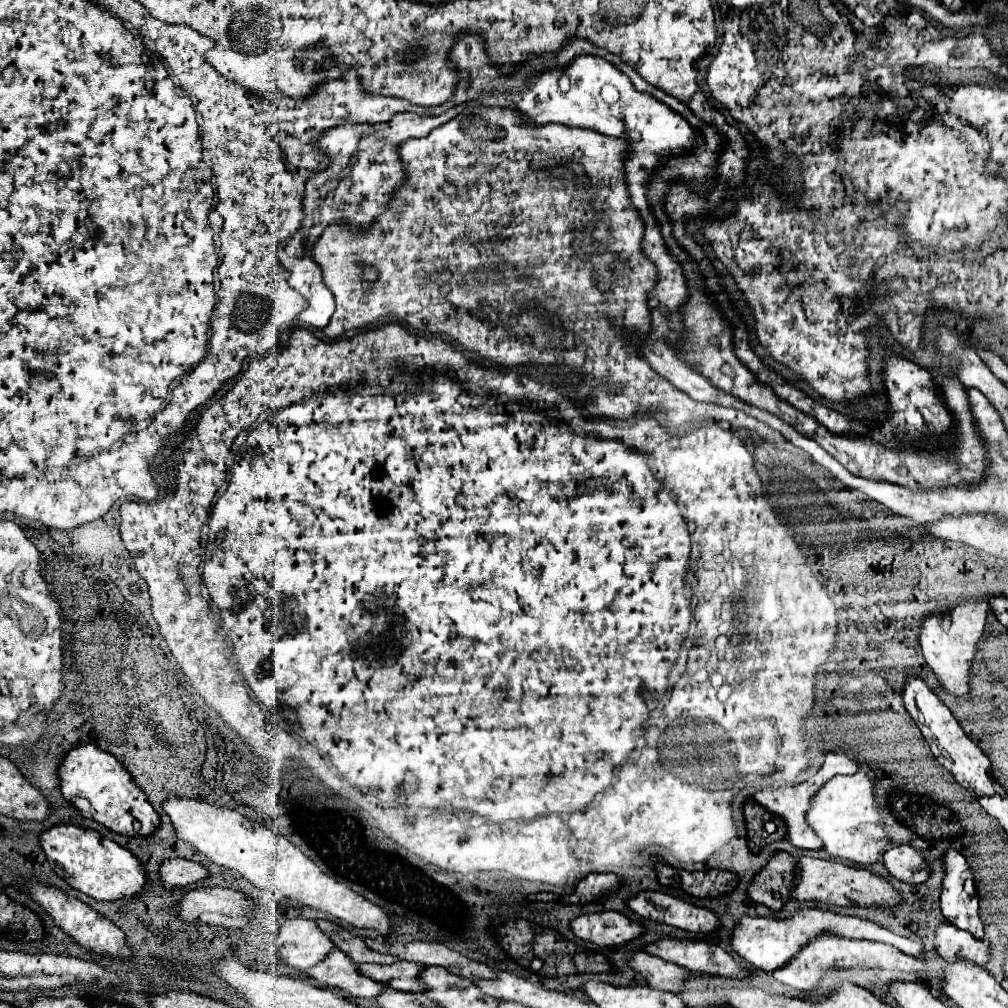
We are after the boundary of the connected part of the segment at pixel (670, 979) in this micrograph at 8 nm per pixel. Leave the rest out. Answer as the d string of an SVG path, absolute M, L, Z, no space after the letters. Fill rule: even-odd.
M635 951L629 959L629 965L637 973L641 973L653 989L661 989L661 991L681 993L685 989L683 983L691 979L691 971L679 965L673 965L669 961L657 959L645 951Z

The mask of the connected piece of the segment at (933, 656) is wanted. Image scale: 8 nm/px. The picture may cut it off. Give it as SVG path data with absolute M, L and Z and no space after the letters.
M971 601L959 605L953 615L945 615L943 621L925 619L921 625L921 649L927 665L935 673L939 685L953 697L965 699L969 695L969 681L971 681L971 663L975 659L977 641L983 635L987 603L985 601Z

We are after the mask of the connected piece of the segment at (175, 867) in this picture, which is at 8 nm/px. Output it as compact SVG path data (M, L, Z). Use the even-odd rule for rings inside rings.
M167 859L159 867L159 873L161 873L163 885L167 889L193 885L193 883L203 881L209 875L203 865L199 865L195 861L187 861L187 859Z

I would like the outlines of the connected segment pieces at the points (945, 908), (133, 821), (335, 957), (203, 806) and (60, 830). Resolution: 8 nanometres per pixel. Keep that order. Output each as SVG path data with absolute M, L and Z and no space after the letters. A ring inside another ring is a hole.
M949 851L943 857L945 879L941 891L941 911L945 919L957 929L969 931L975 939L983 939L983 923L979 919L979 897L973 897L969 885L973 885L973 873L965 857L957 851Z
M77 745L77 749L71 749L61 763L59 777L65 799L69 801L73 797L87 799L91 809L85 813L85 817L101 823L113 833L121 833L127 837L147 837L161 823L147 795L135 785L127 769L113 755L103 753L95 745Z
M339 949L329 953L329 957L321 965L313 967L309 971L309 977L313 977L325 987L333 987L351 997L363 999L373 999L387 989L387 985L361 975L359 965Z
M171 797L163 803L163 811L171 817L179 839L189 841L193 847L197 847L197 851L201 851L219 867L241 873L255 887L269 889L271 893L281 893L283 897L299 901L301 905L331 913L353 927L375 929L381 935L389 935L391 919L381 907L373 905L359 893L321 873L321 869L317 869L317 865L309 861L309 857L301 853L301 849L297 849L289 839L273 833L265 825L259 825L239 815L237 811L209 805L201 799Z
M57 825L41 835L41 847L47 853L47 861L53 871L63 877L73 889L93 897L95 901L119 901L141 897L147 885L147 871L143 863L127 849L111 839L101 837L97 831Z

